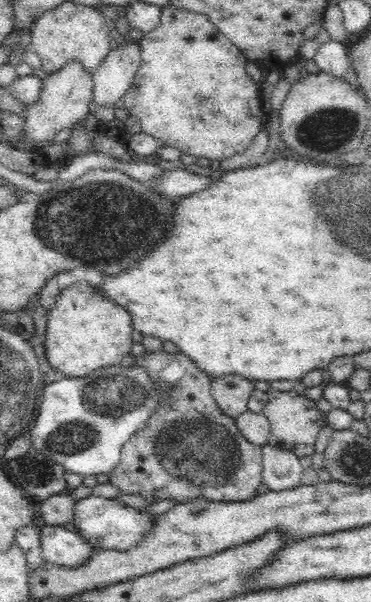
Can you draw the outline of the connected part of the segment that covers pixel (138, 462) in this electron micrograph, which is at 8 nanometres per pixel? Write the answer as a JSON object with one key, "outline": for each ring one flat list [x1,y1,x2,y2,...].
{"outline":[[152,351,152,353,145,352,144,355,136,357,135,365,143,367,153,379,154,387,159,393,159,406,151,413,148,421,143,428,140,428,132,437,121,447,121,454,117,466,107,473,109,483,118,487,122,494,140,495,144,499,152,499,154,501,162,499,170,499,174,503,186,503,196,497,204,496,206,499,217,502,243,502,256,495,259,490,260,484,263,482,263,463,262,463,262,448,261,446,250,443,238,430,235,419,224,414,218,407,216,400,211,394,211,380,213,377,209,376,206,372,200,370,196,363,192,362,184,353,165,353,162,351]]}

